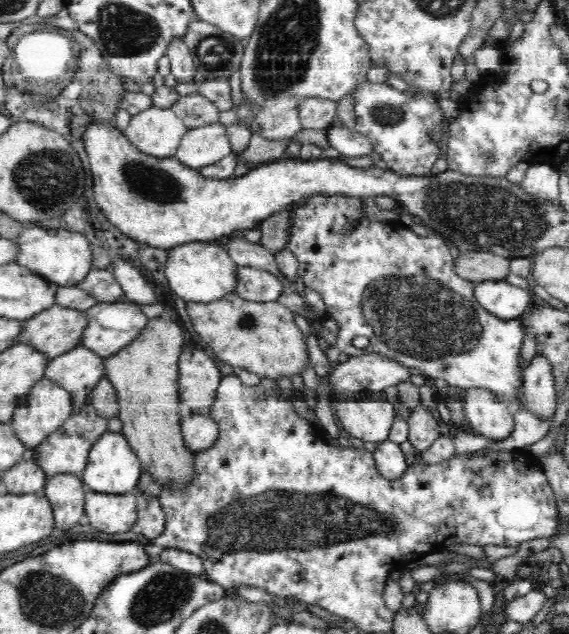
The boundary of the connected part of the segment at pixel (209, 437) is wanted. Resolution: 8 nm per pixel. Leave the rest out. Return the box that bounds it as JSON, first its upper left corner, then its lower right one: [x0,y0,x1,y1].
[182,412,218,452]

